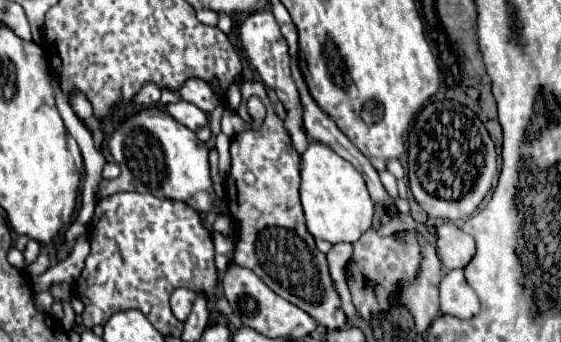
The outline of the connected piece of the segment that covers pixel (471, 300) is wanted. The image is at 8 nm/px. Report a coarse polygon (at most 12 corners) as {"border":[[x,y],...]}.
{"border":[[462,269],[440,283],[442,313],[470,319],[478,315],[478,295]]}

